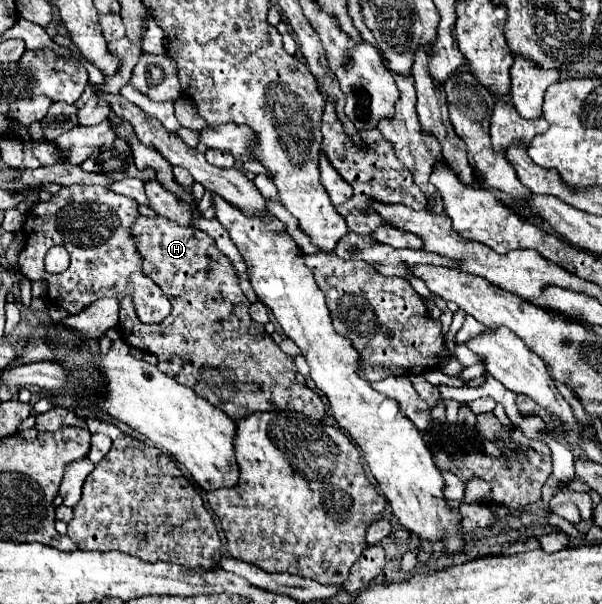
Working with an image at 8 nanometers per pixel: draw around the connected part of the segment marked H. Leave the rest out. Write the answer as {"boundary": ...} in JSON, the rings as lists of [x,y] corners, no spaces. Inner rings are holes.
{"boundary":[[[138,215],[138,219],[136,219],[134,225],[132,225],[132,237],[136,239],[136,251],[138,251],[138,255],[140,255],[140,259],[142,259],[142,269],[144,269],[144,273],[146,273],[146,275],[164,291],[164,295],[170,299],[172,311],[170,311],[170,315],[168,315],[162,323],[158,323],[158,325],[144,325],[144,323],[136,321],[136,313],[132,311],[132,303],[130,303],[130,301],[122,301],[122,303],[120,303],[120,333],[122,333],[122,339],[124,339],[130,347],[136,347],[136,349],[140,349],[140,351],[146,351],[146,353],[156,355],[156,357],[158,357],[158,369],[160,369],[162,373],[166,373],[168,377],[174,377],[178,383],[184,383],[186,387],[194,389],[194,393],[196,393],[198,397],[210,401],[214,407],[218,407],[220,411],[224,411],[224,413],[226,413],[230,419],[234,419],[234,421],[240,421],[240,419],[248,417],[248,415],[252,415],[252,413],[256,413],[256,411],[302,411],[304,415],[308,415],[308,417],[312,417],[312,419],[318,419],[318,421],[324,419],[324,403],[322,403],[320,395],[314,393],[312,389],[308,389],[306,385],[302,385],[302,383],[296,381],[296,365],[294,365],[292,357],[288,357],[288,355],[274,343],[274,339],[264,331],[262,325],[258,325],[258,323],[254,323],[254,321],[250,319],[250,315],[248,315],[250,301],[244,297],[244,293],[242,293],[242,289],[240,289],[240,285],[238,285],[236,269],[234,269],[234,265],[230,263],[230,259],[216,247],[214,239],[212,239],[210,235],[206,235],[204,231],[198,231],[198,229],[182,227],[182,225],[178,225],[178,223],[174,223],[174,221],[168,221],[168,219],[164,219],[164,217],[144,217],[144,215]]]}

